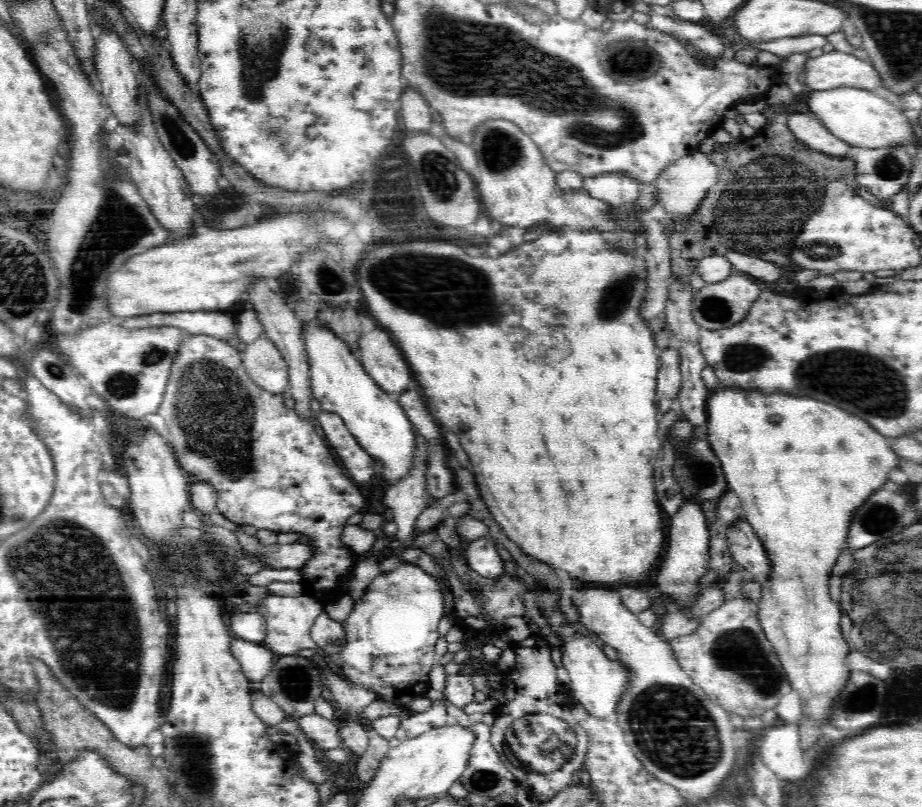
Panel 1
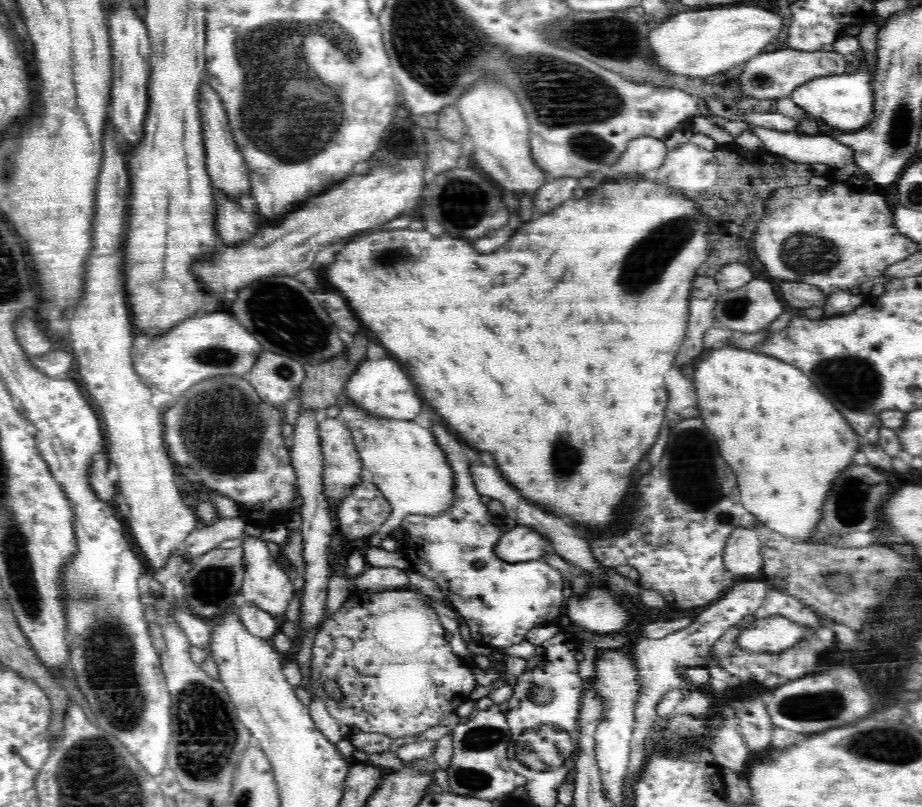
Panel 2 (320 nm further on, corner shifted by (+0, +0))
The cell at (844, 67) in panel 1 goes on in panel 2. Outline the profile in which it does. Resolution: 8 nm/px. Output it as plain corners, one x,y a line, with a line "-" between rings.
778,49
763,51
745,62
737,83
742,94
756,100
772,100
790,97
794,89
815,78
842,74
846,70
846,58
837,51
814,51

